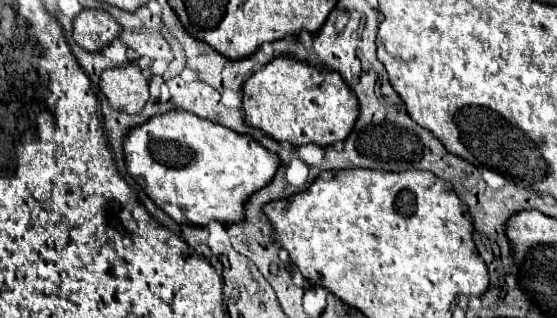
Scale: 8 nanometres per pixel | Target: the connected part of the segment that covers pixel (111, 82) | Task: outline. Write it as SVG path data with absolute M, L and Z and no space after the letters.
M136 65L106 69L100 75L100 91L106 95L110 107L124 113L140 113L148 101L148 81Z

